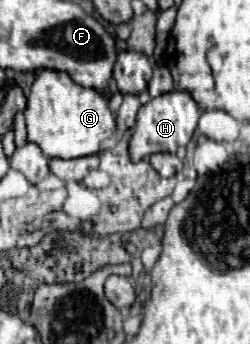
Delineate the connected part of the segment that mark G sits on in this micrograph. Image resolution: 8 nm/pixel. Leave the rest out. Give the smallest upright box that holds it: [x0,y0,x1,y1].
[24,69,116,159]

